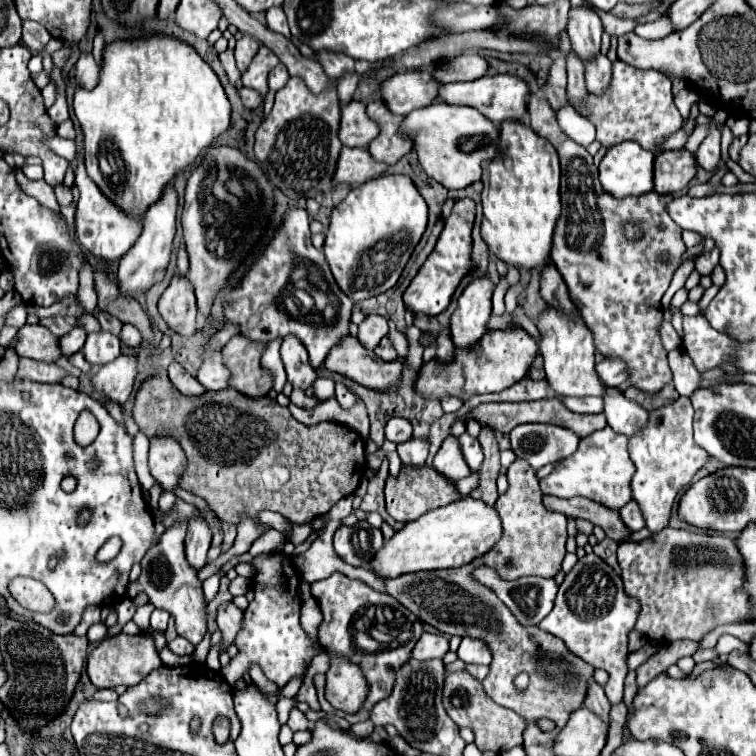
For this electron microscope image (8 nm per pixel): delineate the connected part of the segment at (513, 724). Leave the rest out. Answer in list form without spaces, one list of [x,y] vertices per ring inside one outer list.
[[[458,670],[446,676],[444,680],[444,694],[442,694],[444,708],[448,716],[460,726],[460,728],[470,728],[476,736],[476,746],[478,750],[492,750],[496,754],[504,754],[516,746],[522,746],[522,732],[526,730],[526,720],[516,714],[510,708],[504,708],[496,704],[482,688],[480,680],[476,680],[468,670]]]

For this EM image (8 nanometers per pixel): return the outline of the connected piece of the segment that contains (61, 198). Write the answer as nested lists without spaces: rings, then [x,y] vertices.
[[[63,184],[54,187],[54,192],[60,206],[68,206],[73,201],[70,188],[66,188]]]

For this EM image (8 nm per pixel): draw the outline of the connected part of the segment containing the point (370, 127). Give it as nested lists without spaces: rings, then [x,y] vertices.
[[[352,100],[342,108],[342,130],[338,132],[344,146],[368,146],[378,136],[378,124],[366,114],[366,104]]]

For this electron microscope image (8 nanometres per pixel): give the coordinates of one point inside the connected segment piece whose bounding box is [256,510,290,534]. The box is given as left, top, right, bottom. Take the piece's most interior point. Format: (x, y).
(273, 519)

